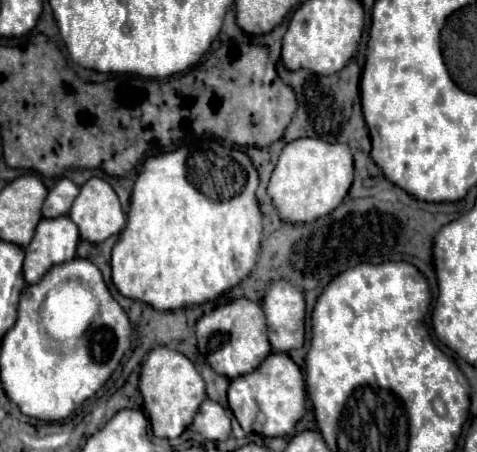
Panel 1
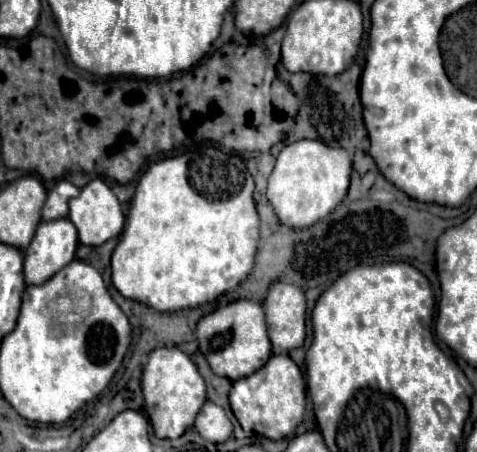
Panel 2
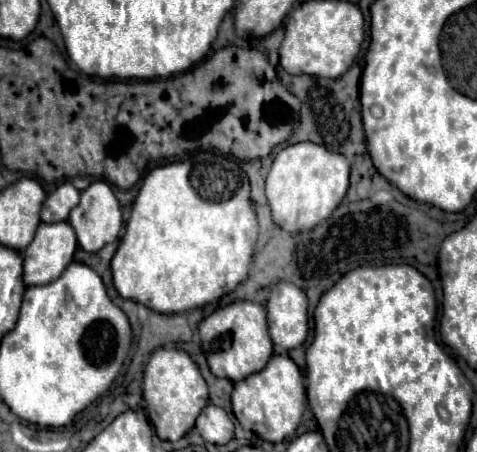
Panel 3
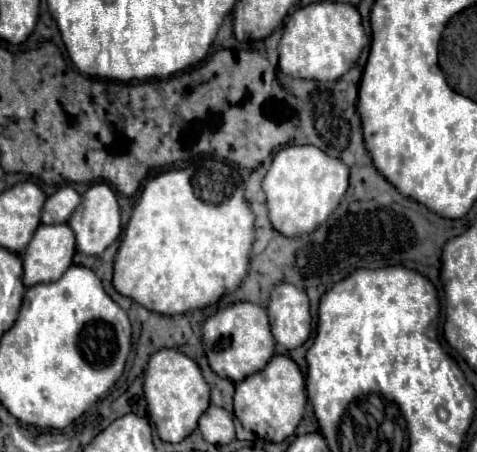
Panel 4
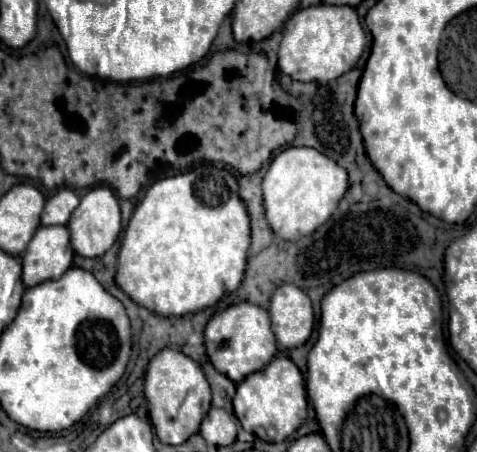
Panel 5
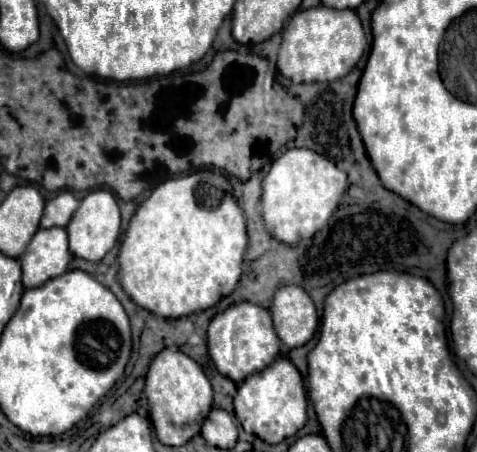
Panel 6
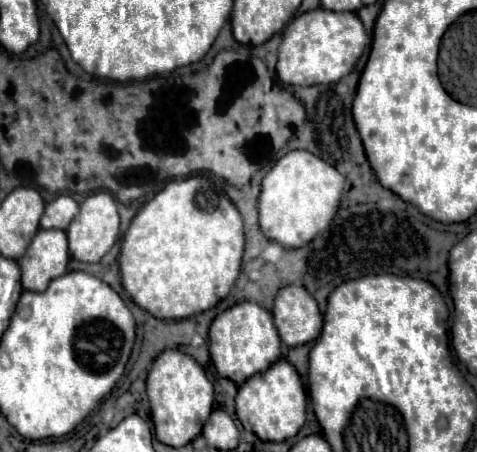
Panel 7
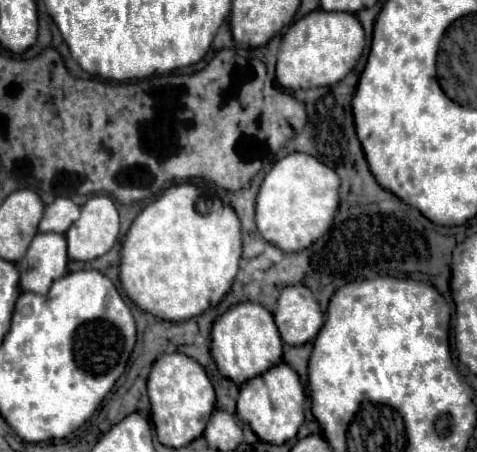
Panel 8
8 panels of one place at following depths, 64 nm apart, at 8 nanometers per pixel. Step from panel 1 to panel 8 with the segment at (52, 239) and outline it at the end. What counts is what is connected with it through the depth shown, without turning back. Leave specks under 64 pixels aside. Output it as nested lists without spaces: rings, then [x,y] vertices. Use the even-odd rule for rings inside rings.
[[[38,232],[26,256],[16,264],[20,270],[20,288],[24,292],[44,294],[50,284],[66,274],[68,252],[64,234]]]

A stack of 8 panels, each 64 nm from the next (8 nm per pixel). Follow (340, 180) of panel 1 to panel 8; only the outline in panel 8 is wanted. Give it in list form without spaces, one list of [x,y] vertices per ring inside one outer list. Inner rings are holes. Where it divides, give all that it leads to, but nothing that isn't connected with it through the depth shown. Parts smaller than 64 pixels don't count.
[[[292,152],[278,160],[266,174],[256,198],[256,226],[264,240],[284,252],[298,252],[318,240],[332,224],[338,210],[340,176],[304,152]]]

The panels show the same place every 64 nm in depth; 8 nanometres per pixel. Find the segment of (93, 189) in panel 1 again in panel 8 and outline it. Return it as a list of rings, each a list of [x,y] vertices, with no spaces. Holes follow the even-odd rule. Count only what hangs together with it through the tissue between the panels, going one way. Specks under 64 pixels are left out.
[[[92,196],[82,206],[82,216],[68,228],[68,256],[88,262],[106,254],[118,238],[118,210],[110,196]]]

